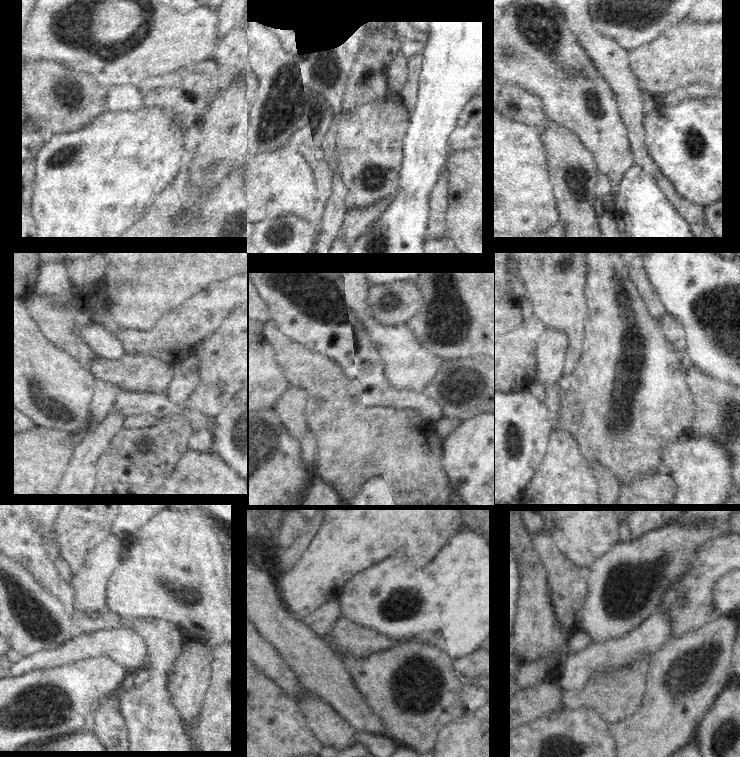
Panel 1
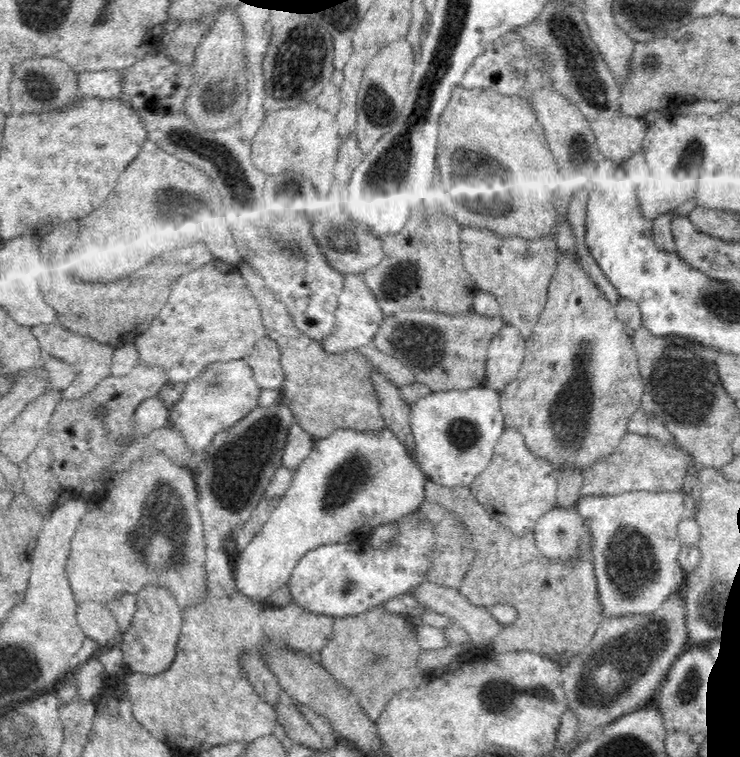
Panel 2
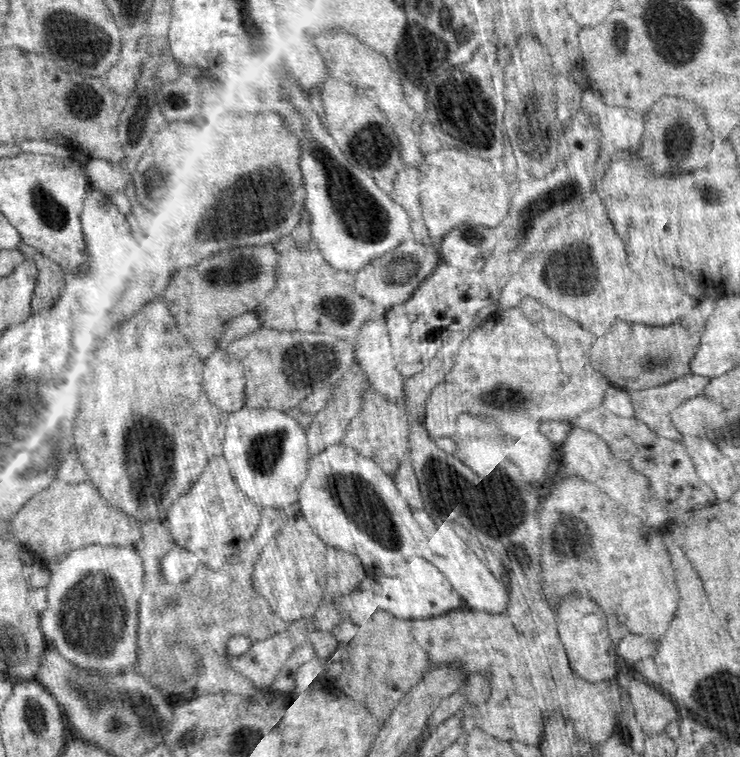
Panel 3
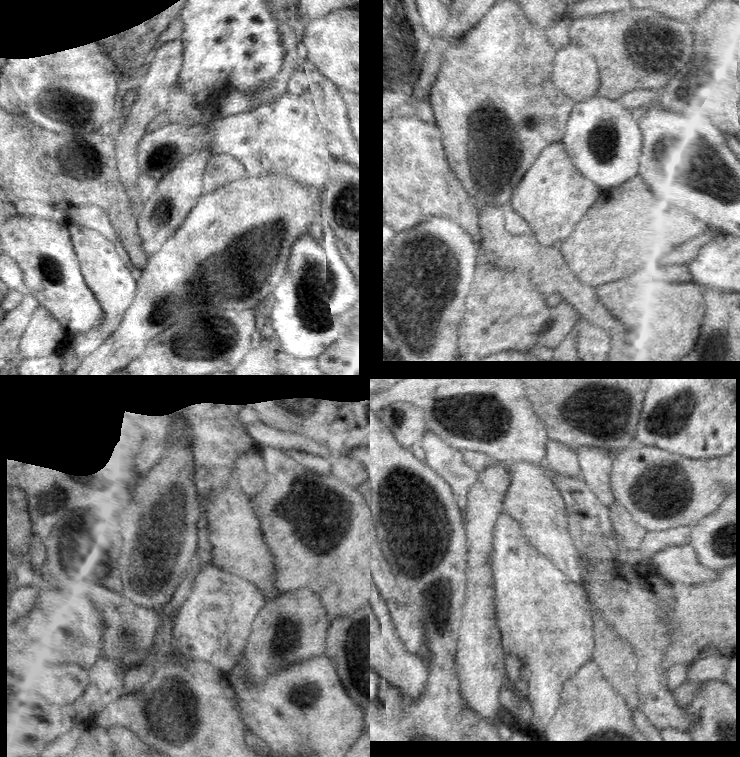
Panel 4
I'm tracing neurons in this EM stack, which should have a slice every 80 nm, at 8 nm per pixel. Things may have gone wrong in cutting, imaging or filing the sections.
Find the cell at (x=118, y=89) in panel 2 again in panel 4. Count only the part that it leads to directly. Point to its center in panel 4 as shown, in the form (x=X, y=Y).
(x=215, y=624)

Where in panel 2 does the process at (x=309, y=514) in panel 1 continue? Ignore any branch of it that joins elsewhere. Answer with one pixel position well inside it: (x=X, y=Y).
(x=298, y=442)

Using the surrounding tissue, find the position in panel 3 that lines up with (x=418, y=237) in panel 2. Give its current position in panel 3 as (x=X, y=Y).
(x=315, y=265)

